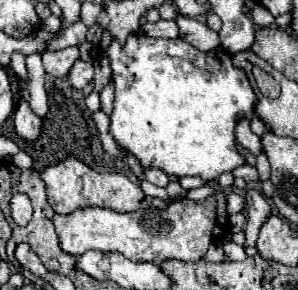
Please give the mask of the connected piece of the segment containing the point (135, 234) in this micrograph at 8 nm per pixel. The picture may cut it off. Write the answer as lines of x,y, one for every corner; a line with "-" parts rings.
218,191
212,197
204,201
190,201
180,199
172,201
166,209
138,209
132,213
116,213
104,207
82,207
70,215
54,215
54,229
60,237
60,249
78,257
90,249
98,251
118,251
130,261
166,261
166,259
178,259
178,261
200,261
206,255
208,245
212,243
214,235
216,239
222,239
228,233
228,213
226,213
226,193

